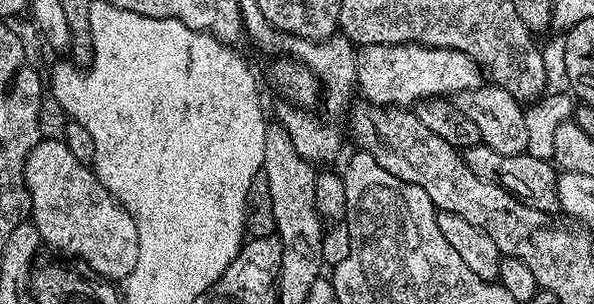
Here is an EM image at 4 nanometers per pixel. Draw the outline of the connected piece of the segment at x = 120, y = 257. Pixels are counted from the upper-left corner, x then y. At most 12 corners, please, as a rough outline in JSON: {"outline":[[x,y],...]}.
{"outline":[[63,140],[24,161],[45,247],[101,279],[138,264],[130,212]]}

